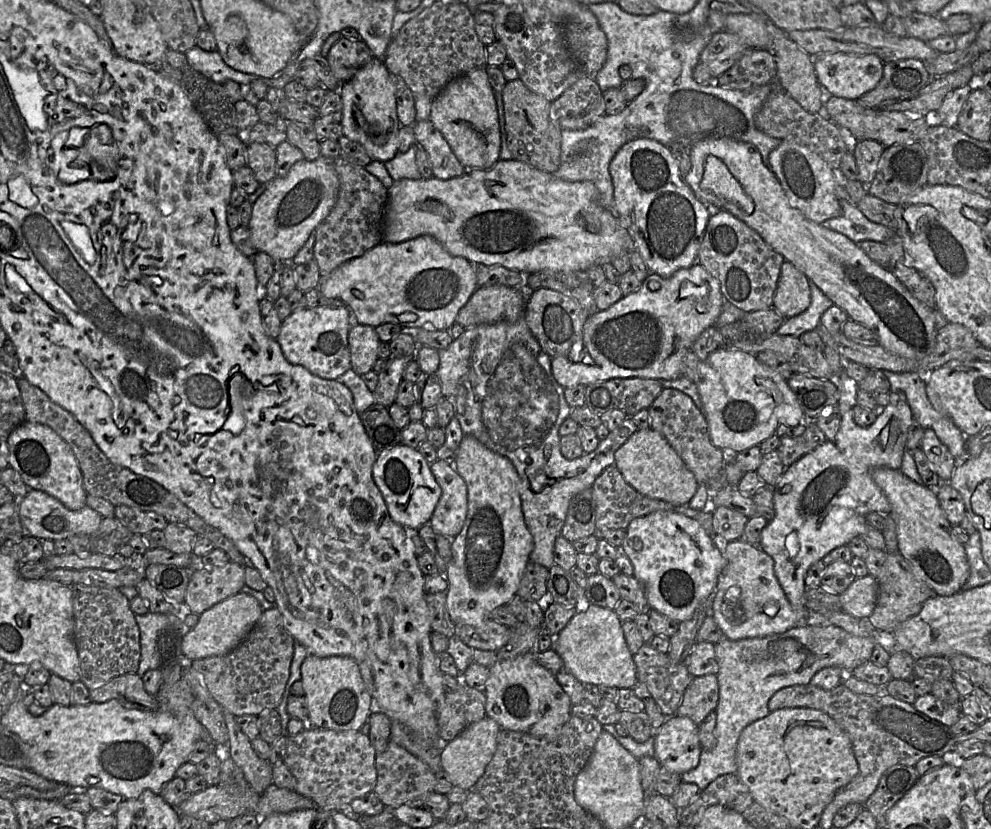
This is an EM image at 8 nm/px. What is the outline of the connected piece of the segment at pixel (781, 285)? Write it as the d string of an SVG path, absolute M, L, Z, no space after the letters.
M785 261L781 272L772 308L785 318L791 318L804 312L811 303L809 279L791 262Z

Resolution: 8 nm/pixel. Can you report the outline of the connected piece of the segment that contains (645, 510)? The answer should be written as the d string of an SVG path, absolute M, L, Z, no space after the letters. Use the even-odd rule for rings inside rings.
M615 465L608 466L595 479L592 485L593 498L596 504L596 529L624 529L635 518L646 516L656 511L669 511L687 514L687 506L676 506L665 501L643 496L625 481Z

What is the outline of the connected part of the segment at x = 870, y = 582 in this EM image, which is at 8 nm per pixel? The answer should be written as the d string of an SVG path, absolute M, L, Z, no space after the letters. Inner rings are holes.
M867 575L856 578L850 586L839 595L842 611L856 618L869 617L876 606L878 580Z

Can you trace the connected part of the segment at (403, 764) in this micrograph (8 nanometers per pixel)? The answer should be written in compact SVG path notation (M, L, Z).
M391 740L385 751L376 753L375 766L377 780L373 792L388 808L400 805L423 807L428 794L434 791L435 773L427 764Z

